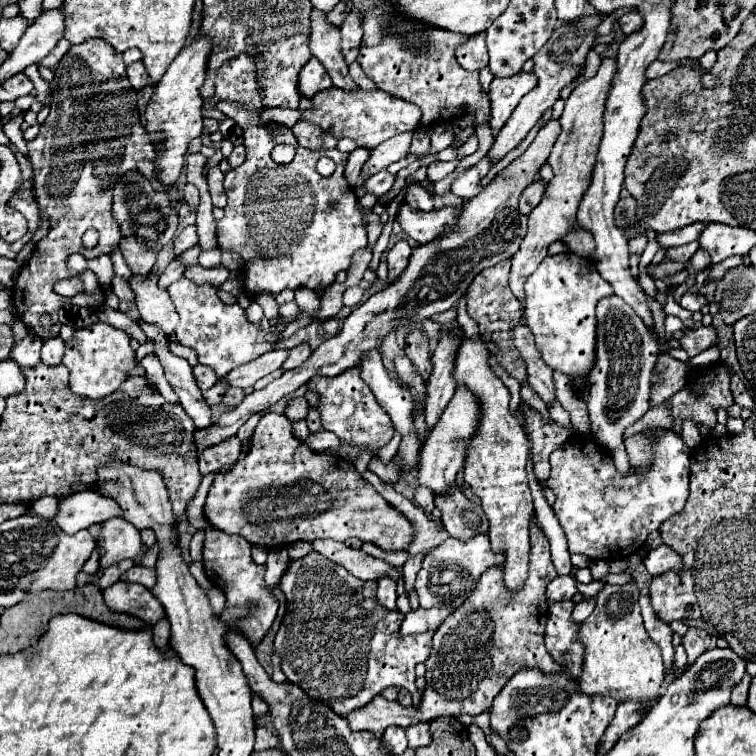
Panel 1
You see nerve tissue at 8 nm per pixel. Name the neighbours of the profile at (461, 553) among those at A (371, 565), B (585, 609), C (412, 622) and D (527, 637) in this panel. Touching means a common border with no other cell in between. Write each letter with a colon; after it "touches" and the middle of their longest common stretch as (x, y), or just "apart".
A: apart
B: apart
C: touches (436, 606)
D: touches (475, 586)

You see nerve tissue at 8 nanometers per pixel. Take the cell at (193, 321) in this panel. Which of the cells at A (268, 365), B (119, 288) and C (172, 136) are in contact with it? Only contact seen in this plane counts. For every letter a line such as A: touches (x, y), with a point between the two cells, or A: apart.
A: touches (249, 360)
B: apart
C: apart

